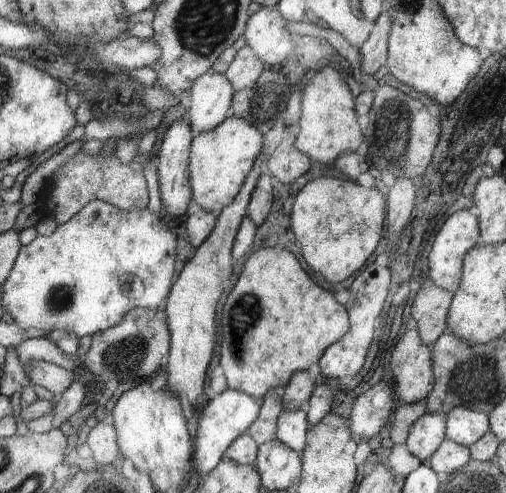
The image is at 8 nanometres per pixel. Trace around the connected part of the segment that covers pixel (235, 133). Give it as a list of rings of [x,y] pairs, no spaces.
[[[230,116],[226,122],[222,122],[218,128],[198,134],[192,142],[192,158],[190,158],[190,174],[192,174],[192,190],[194,200],[202,208],[198,212],[192,212],[186,220],[186,232],[188,232],[188,244],[196,250],[208,240],[208,236],[214,232],[218,224],[218,216],[236,202],[240,196],[240,190],[244,188],[248,174],[252,174],[252,168],[256,166],[256,160],[266,150],[264,134],[252,126],[244,118]]]

